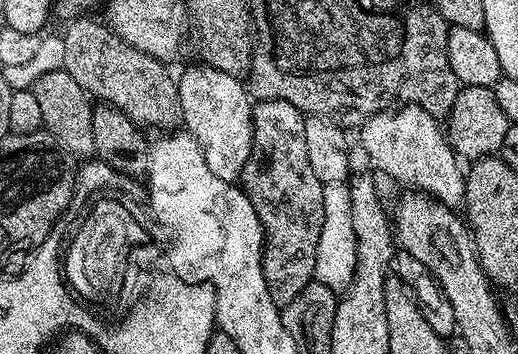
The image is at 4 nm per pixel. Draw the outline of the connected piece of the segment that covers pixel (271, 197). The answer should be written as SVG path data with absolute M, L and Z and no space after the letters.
M264 102L254 106L253 108L253 144L251 145L251 153L247 157L247 161L241 170L239 180L240 186L248 195L251 205L255 205L255 213L261 222L261 228L265 234L265 246L261 253L261 264L263 265L263 277L267 281L267 293L271 293L271 301L275 301L278 309L291 305L291 301L295 301L295 297L299 293L303 293L306 285L314 282L317 270L315 269L315 261L317 260L317 250L319 249L319 233L323 233L323 189L325 184L319 181L319 177L315 177L315 173L311 170L311 160L307 158L307 140L303 129L305 128L305 115L295 105L286 102Z

